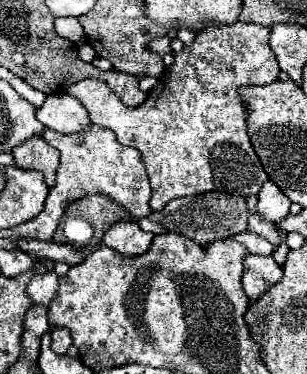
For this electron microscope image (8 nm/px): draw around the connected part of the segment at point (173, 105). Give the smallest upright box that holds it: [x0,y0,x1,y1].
[66,22,278,210]

